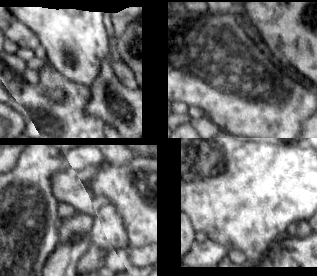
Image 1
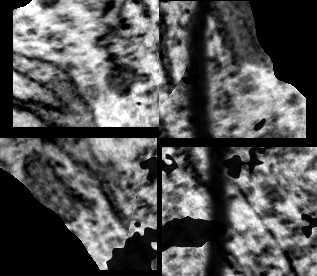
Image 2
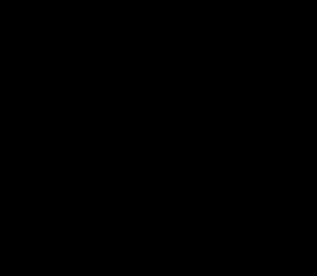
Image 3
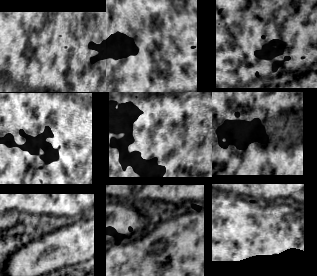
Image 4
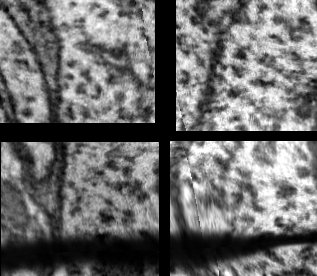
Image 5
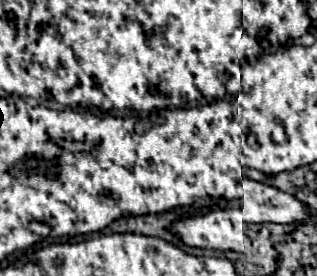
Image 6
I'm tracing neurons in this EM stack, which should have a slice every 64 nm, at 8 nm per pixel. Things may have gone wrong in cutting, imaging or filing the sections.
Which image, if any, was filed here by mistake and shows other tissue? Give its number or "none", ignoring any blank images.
1

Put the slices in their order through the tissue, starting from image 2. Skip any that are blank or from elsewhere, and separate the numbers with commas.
2, 5, 4, 6

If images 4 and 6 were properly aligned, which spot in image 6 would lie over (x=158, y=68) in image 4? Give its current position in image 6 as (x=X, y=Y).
(x=159, y=81)

